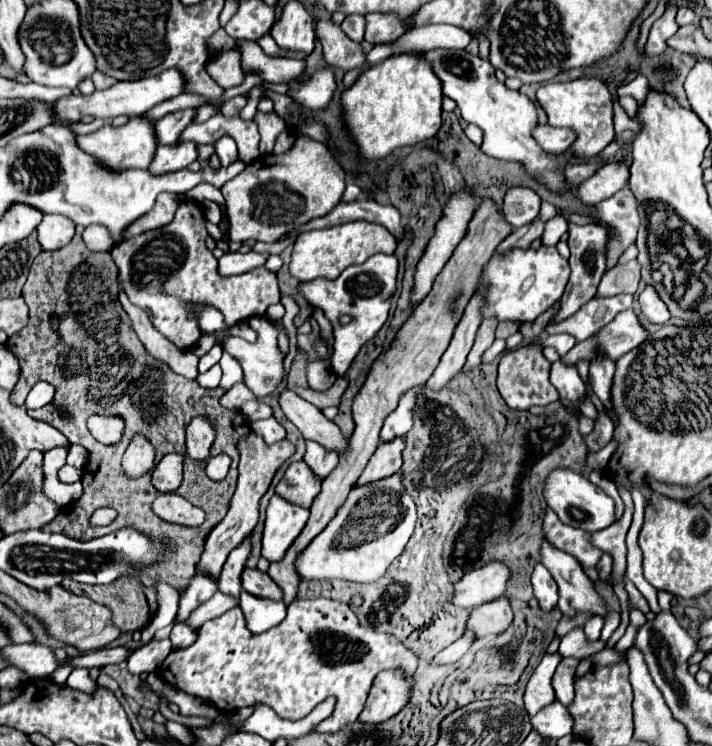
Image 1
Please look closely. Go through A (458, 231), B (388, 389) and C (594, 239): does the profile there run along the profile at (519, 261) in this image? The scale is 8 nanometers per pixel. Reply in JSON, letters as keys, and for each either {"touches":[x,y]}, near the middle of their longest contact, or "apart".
{"A":"apart","B":{"touches":[483,268]},"C":{"touches":[568,278]}}

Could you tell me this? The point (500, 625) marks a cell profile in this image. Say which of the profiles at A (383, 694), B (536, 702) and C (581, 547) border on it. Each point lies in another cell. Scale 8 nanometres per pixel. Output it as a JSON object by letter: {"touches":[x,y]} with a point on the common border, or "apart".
{"A":"apart","B":"apart","C":"apart"}

